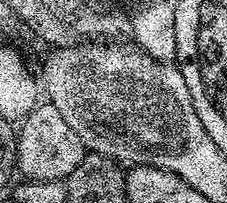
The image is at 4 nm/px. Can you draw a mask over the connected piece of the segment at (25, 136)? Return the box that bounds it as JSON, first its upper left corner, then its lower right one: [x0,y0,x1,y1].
[16,102,86,180]

